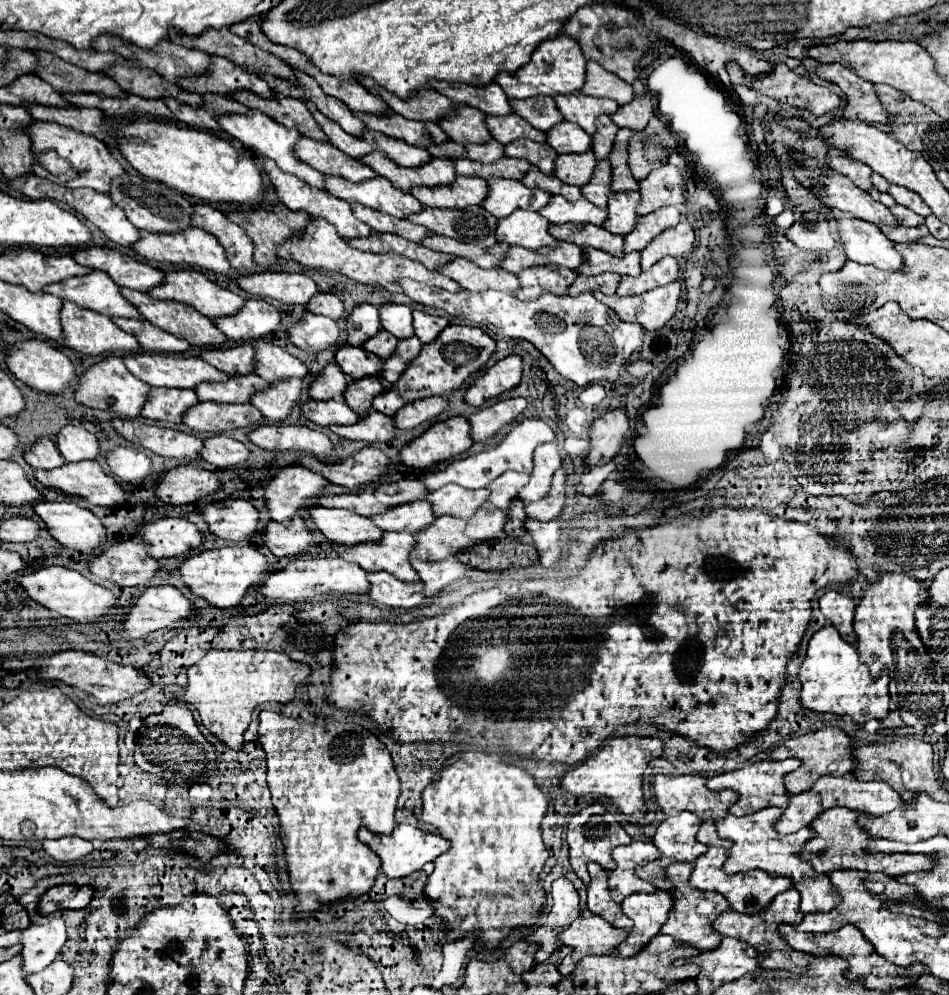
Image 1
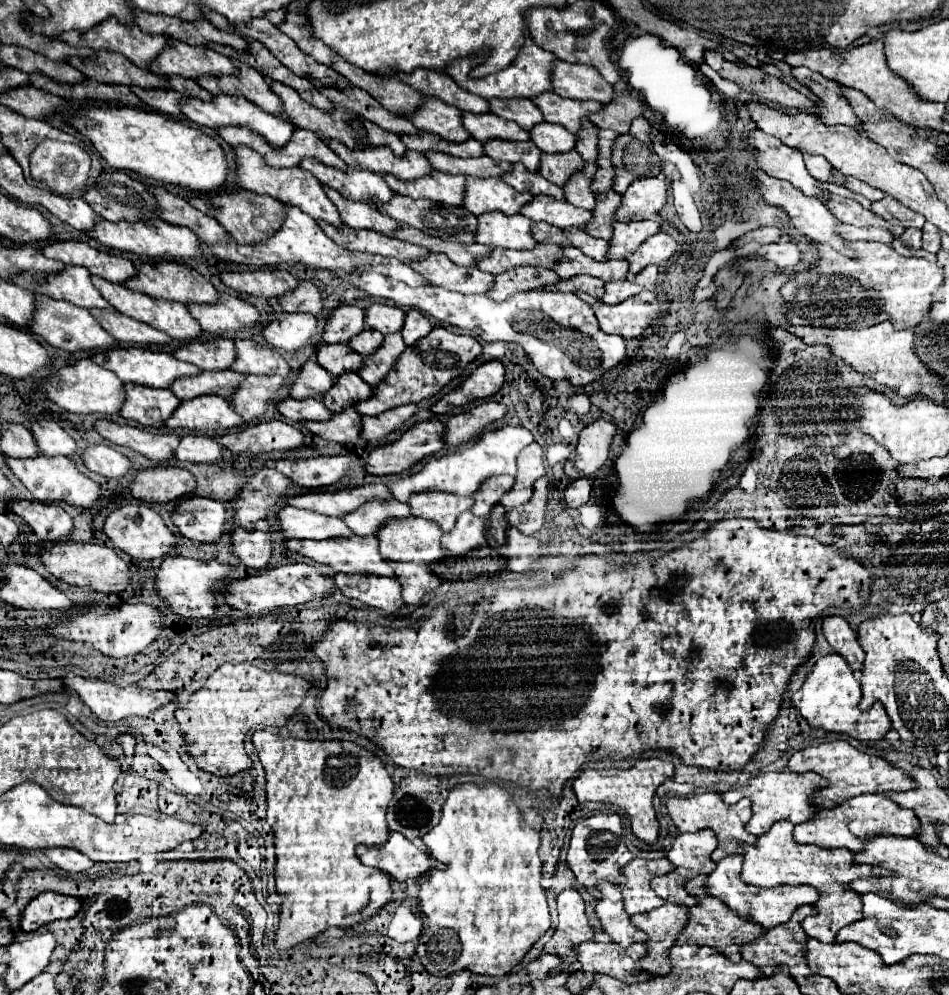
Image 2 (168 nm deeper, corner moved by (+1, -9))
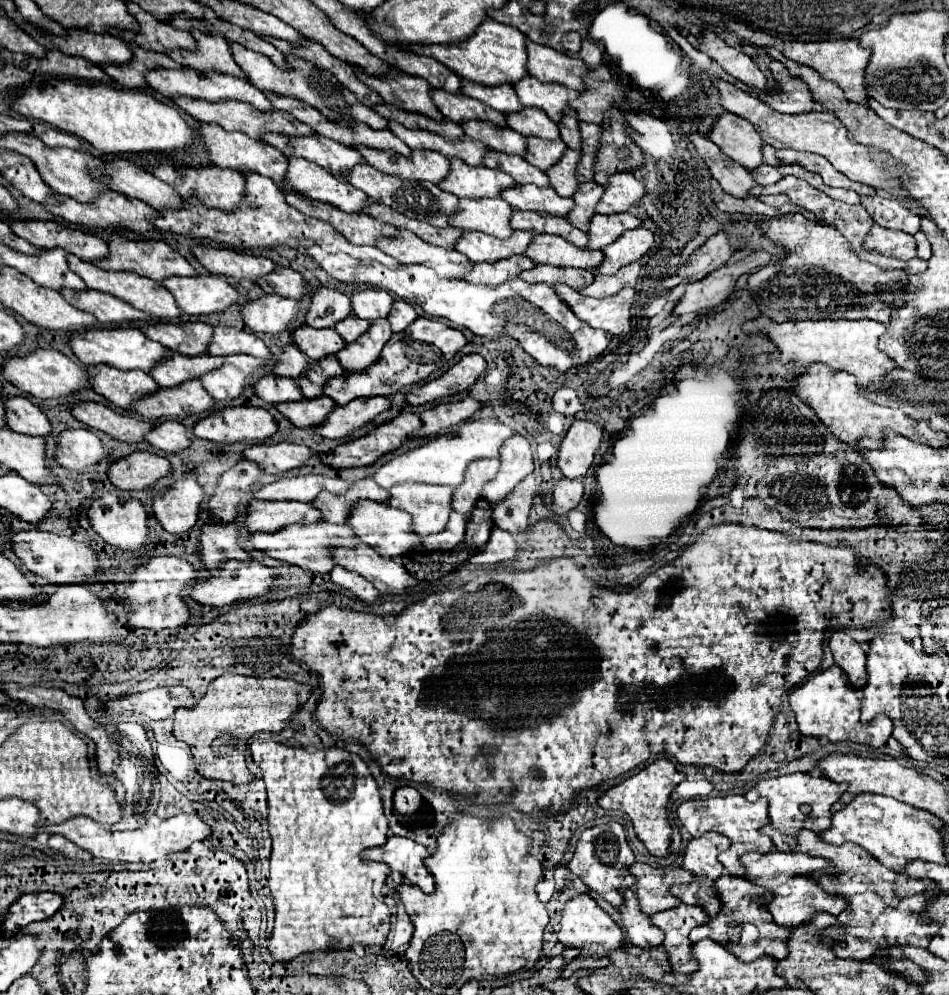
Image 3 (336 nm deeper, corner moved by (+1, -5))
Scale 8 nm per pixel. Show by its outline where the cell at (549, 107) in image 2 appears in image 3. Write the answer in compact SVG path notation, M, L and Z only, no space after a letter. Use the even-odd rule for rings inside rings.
M528 75L524 81L516 81L516 85L512 87L516 89L516 95L520 97L522 105L532 105L542 109L556 123L560 121L562 109L568 105L568 101L580 95L578 91L568 89L560 83L544 83L532 75Z

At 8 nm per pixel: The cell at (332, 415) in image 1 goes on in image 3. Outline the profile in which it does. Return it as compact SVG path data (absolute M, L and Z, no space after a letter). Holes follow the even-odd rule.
M272 373L258 379L254 385L254 393L268 401L268 403L282 403L282 401L300 401L304 399L296 381L288 381L284 377L274 377Z

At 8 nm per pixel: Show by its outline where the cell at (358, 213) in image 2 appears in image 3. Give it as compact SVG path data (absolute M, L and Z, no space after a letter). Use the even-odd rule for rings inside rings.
M288 157L288 177L284 177L284 189L330 203L346 213L360 213L370 201L360 189L348 185L348 181L332 177L332 173L326 173L320 165L312 165L310 161L298 157Z

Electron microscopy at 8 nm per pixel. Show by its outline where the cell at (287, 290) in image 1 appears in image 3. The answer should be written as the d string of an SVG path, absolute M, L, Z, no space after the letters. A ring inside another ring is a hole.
M194 245L192 255L214 275L224 275L224 277L238 277L238 279L258 279L268 273L272 273L274 263L266 257L236 251L236 249L226 249L226 247L202 247Z

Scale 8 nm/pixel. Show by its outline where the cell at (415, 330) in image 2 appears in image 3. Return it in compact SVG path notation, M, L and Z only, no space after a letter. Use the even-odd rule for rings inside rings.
M394 301L392 303L392 313L388 313L388 321L392 325L392 333L400 333L404 331L414 319L416 319L416 311L410 303L406 301Z

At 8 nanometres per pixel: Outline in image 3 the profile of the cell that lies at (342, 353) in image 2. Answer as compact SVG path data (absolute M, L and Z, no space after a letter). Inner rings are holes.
M310 325L296 327L292 331L292 339L296 347L312 361L318 361L326 355L334 355L346 345L334 329L312 329Z

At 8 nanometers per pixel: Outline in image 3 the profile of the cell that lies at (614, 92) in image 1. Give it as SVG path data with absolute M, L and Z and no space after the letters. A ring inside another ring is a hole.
M538 43L528 45L528 73L540 81L556 81L570 89L584 89L584 75L588 67L576 57L554 51Z

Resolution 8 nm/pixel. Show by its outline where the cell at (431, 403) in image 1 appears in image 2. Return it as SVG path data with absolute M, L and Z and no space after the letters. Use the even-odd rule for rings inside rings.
M410 403L410 405L402 405L402 407L396 407L396 409L384 411L384 413L376 415L376 417L364 417L362 439L368 441L368 443L386 439L390 433L400 429L402 423L406 423L412 415L416 415L418 409L420 409L418 405Z

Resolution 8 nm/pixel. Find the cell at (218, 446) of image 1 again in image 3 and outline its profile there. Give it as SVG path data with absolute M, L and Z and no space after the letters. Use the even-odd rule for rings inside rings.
M162 421L158 423L148 437L144 437L146 443L150 443L154 449L166 451L166 453L176 453L182 451L190 445L190 439L186 437L186 429L178 421Z

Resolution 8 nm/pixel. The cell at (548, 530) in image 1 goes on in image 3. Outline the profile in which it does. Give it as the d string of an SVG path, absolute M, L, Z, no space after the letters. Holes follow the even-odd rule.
M492 527L488 543L482 549L478 549L468 559L468 563L500 563L500 561L512 559L516 555L516 551L518 551L516 539L510 533Z

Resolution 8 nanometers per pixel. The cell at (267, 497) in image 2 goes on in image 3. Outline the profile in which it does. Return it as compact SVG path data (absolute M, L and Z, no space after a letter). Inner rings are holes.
M238 461L232 469L222 473L214 495L208 499L208 511L218 523L232 523L236 511L250 497L250 487L260 479L262 471L252 461Z

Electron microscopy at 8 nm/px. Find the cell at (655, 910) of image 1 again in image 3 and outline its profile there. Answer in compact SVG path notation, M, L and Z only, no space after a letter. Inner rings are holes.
M682 903L674 909L652 915L650 921L666 933L662 947L668 951L672 973L694 973L698 969L698 961L692 957L692 941L688 939L688 933L710 921L706 911L698 905Z

